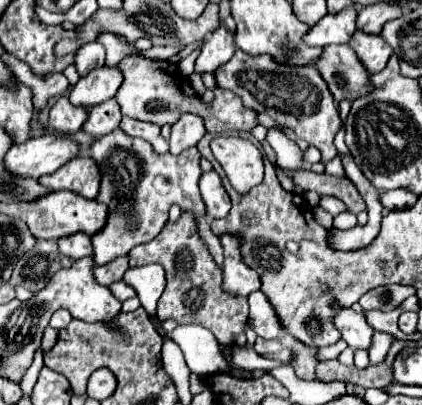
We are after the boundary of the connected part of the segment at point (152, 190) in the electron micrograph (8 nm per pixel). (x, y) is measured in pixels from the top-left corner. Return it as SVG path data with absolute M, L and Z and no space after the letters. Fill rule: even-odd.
M115 129L91 145L91 157L101 171L101 189L97 201L107 205L107 225L99 233L91 235L95 249L93 257L97 265L105 265L117 257L123 257L135 245L151 241L163 229L167 221L167 209L171 205L179 205L181 211L187 211L195 217L199 237L203 237L215 263L223 267L221 241L209 229L205 203L201 201L197 187L197 181L201 177L201 153L197 147L185 149L177 157L171 153L159 155L145 139L131 137L125 131Z

